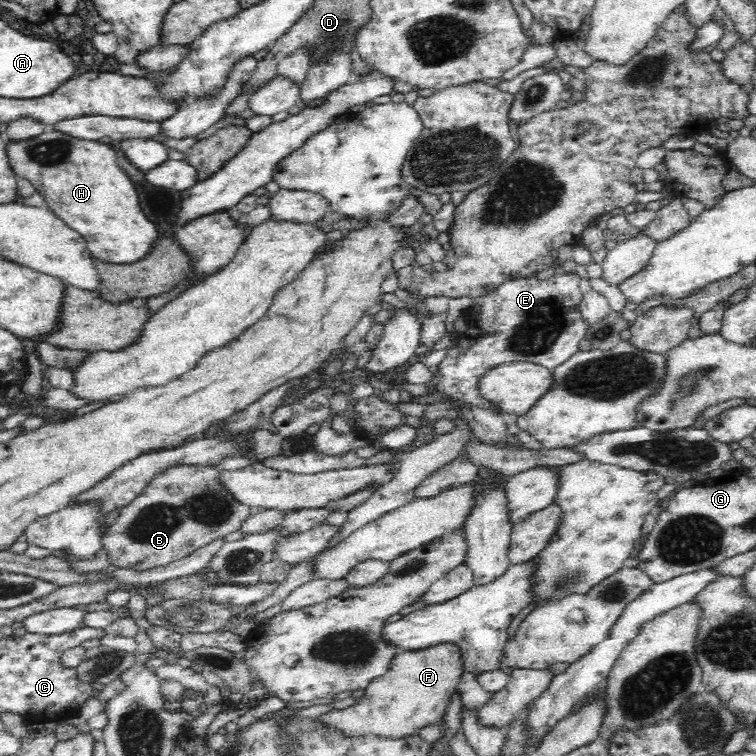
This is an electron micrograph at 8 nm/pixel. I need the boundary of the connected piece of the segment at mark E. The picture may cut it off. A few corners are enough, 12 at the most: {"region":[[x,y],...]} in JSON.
{"region":[[576,273],[510,279],[472,298],[434,379],[506,412],[480,382],[517,358],[555,370],[590,321]]}

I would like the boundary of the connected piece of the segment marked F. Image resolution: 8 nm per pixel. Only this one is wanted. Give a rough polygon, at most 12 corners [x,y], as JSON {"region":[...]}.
{"region":[[457,642],[396,653],[356,704],[322,714],[355,735],[401,737],[444,718]]}

